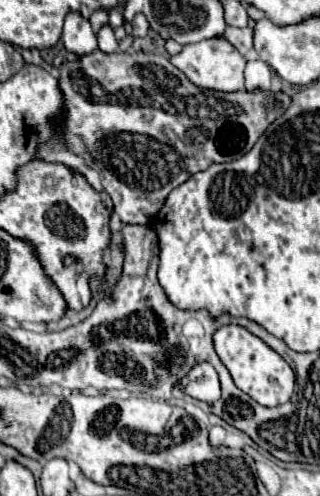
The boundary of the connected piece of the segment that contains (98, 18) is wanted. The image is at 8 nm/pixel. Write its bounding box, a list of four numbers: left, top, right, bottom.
[90,9,109,33]

